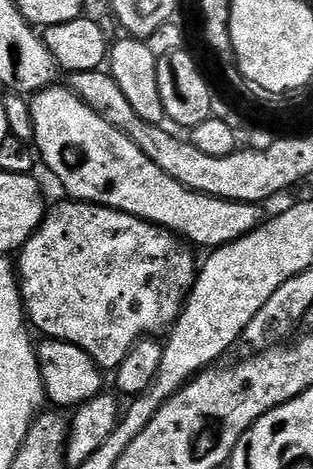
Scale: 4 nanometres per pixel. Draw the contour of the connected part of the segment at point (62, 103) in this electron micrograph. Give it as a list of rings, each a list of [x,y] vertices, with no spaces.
[[[53,86],[51,88],[44,88],[31,97],[30,103],[32,106],[32,117],[34,118],[34,134],[36,135],[34,147],[39,159],[42,161],[43,167],[45,164],[56,175],[57,182],[68,191],[67,195],[71,199],[83,200],[86,204],[101,204],[104,208],[113,208],[119,212],[136,216],[139,220],[157,224],[159,228],[164,228],[172,233],[172,235],[180,237],[181,241],[187,242],[197,249],[199,249],[198,247],[204,248],[203,250],[215,250],[226,246],[230,242],[234,242],[238,238],[250,234],[265,219],[266,213],[263,212],[265,209],[261,205],[251,204],[250,202],[234,202],[226,198],[214,198],[210,194],[202,194],[201,192],[190,190],[186,186],[182,186],[182,182],[174,182],[174,178],[170,178],[170,174],[165,174],[160,167],[154,166],[154,162],[150,162],[150,158],[146,158],[146,154],[142,154],[142,150],[138,150],[138,146],[134,146],[134,142],[130,142],[130,138],[126,138],[126,134],[122,134],[122,130],[114,130],[114,126],[110,126],[110,122],[105,122],[104,119],[98,118],[98,114],[94,114],[94,110],[90,110],[90,106],[86,106],[76,97],[71,87],[60,87]]]

